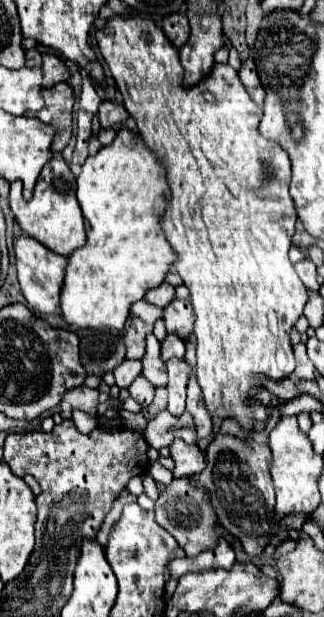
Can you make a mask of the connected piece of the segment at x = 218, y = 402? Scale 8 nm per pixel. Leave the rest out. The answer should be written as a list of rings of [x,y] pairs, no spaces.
[[[112,18],[106,22],[104,28],[100,28],[96,32],[98,38],[98,48],[102,58],[106,60],[116,86],[124,98],[124,108],[128,110],[128,114],[136,120],[140,136],[144,140],[144,144],[154,152],[154,156],[164,164],[166,168],[166,180],[170,186],[170,198],[166,204],[166,210],[162,214],[162,230],[166,234],[166,240],[172,246],[174,252],[174,262],[172,268],[180,274],[184,286],[190,290],[190,302],[194,306],[194,314],[196,314],[196,322],[194,322],[194,336],[196,336],[196,376],[198,376],[198,384],[202,388],[202,396],[206,402],[206,408],[210,414],[220,416],[220,418],[230,418],[234,416],[242,428],[250,430],[252,428],[252,412],[248,410],[248,390],[250,388],[260,388],[260,382],[256,378],[256,374],[264,374],[272,380],[280,380],[286,378],[288,374],[292,374],[296,362],[294,362],[294,354],[292,354],[292,344],[290,344],[290,330],[294,326],[294,322],[302,316],[302,310],[308,302],[308,290],[302,284],[302,280],[298,278],[290,258],[288,258],[288,250],[290,250],[290,240],[294,236],[296,230],[296,206],[294,200],[288,192],[290,188],[290,158],[286,156],[286,152],[274,142],[264,138],[258,132],[258,124],[262,120],[262,108],[248,96],[244,84],[238,78],[238,72],[234,68],[230,68],[228,64],[216,64],[212,68],[212,72],[196,86],[192,88],[184,88],[182,84],[182,76],[184,70],[180,66],[180,58],[178,52],[174,52],[176,48],[166,40],[162,28],[158,28],[152,20],[146,18]]]

